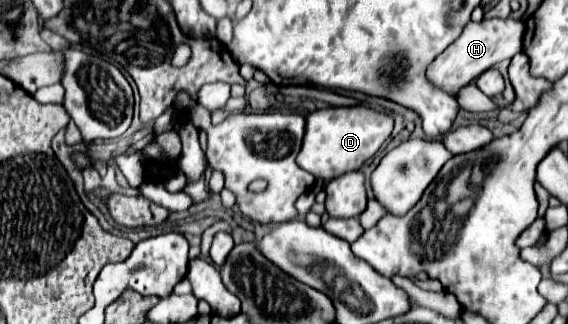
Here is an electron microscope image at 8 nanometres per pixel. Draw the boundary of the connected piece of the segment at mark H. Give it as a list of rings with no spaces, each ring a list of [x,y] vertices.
[[[492,18],[482,22],[468,22],[462,30],[462,34],[426,68],[426,78],[432,86],[456,94],[460,88],[464,88],[470,80],[478,78],[484,70],[492,68],[496,62],[510,60],[518,52],[522,51],[522,36],[524,36],[524,24],[522,20],[510,20],[510,18]]]

